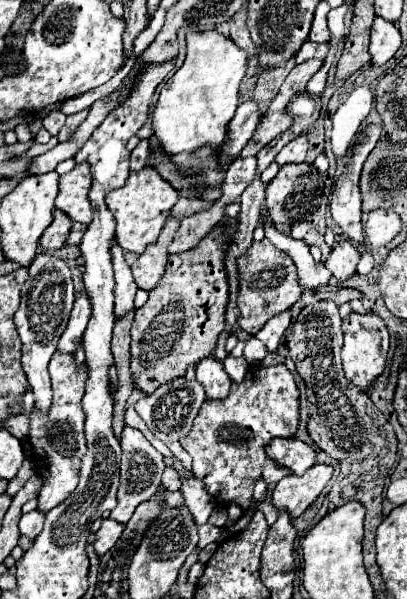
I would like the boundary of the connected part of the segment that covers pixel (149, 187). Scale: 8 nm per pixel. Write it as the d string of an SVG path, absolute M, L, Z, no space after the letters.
M144 166L138 172L130 172L126 184L118 190L112 190L106 196L106 206L112 210L112 214L116 218L116 242L124 250L142 254L148 244L154 244L158 240L158 234L164 228L178 196L180 194L174 192L172 184L166 184L166 180L162 180L162 176L158 176L156 168Z

